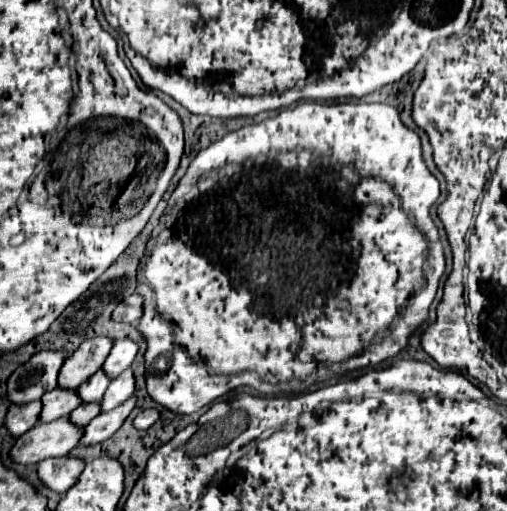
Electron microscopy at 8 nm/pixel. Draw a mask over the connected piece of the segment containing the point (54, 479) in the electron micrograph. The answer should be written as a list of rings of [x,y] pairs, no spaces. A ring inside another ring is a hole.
[[[67,455],[67,457],[51,457],[51,459],[41,461],[37,471],[39,471],[41,481],[49,489],[63,495],[75,483],[75,479],[81,475],[83,469],[85,469],[83,459]]]

